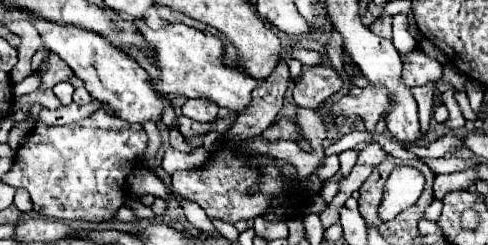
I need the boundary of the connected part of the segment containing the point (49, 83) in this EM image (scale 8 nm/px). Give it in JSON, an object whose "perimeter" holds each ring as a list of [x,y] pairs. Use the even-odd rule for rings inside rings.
{"perimeter":[[[47,53],[43,57],[43,63],[39,63],[33,69],[33,75],[37,75],[41,79],[40,89],[53,88],[53,85],[67,81],[67,77],[73,75],[73,71],[69,67],[65,67],[65,63],[55,53]],[[43,63],[47,63],[47,65],[43,65]]]}

